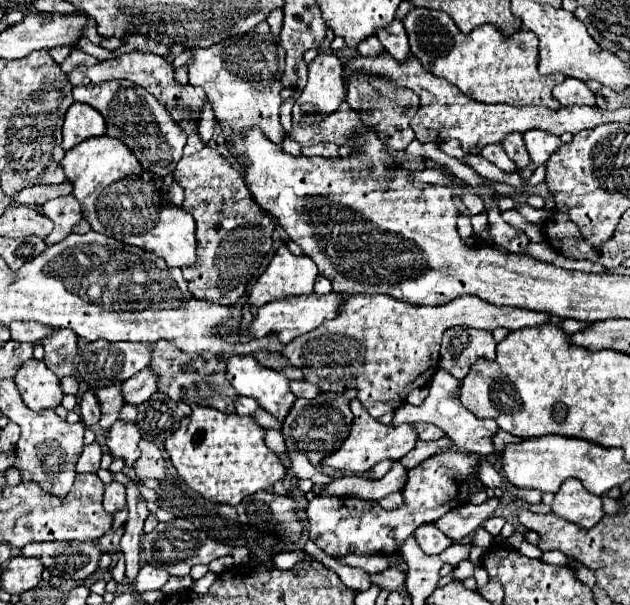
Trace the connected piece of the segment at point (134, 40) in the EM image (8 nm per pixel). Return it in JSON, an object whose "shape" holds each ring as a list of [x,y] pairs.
{"shape":[[[130,34],[128,36],[128,42],[126,42],[126,36],[124,36],[124,44],[114,52],[114,58],[120,56],[120,54],[124,54],[124,52],[150,52],[150,54],[158,54],[158,56],[168,56],[170,54],[170,48],[164,46],[164,44],[152,42],[150,38]]]}

